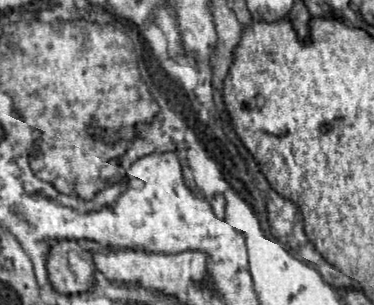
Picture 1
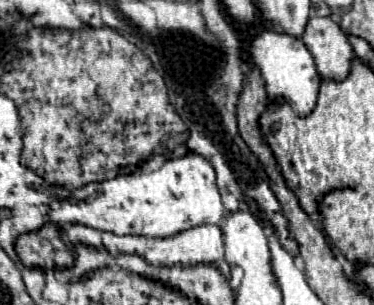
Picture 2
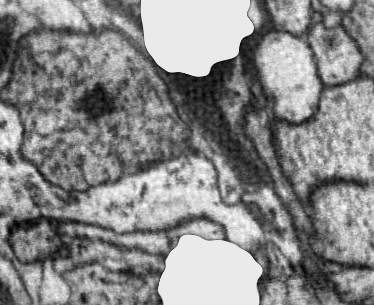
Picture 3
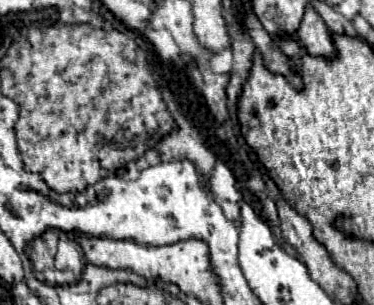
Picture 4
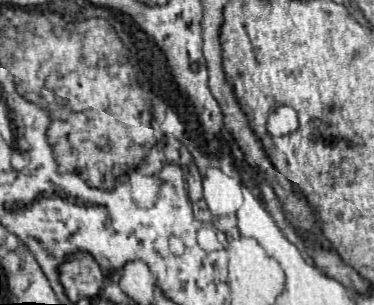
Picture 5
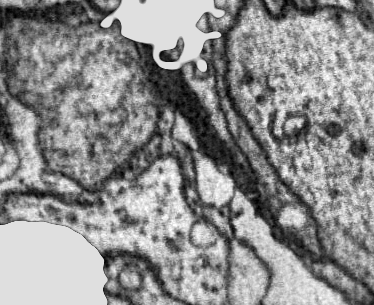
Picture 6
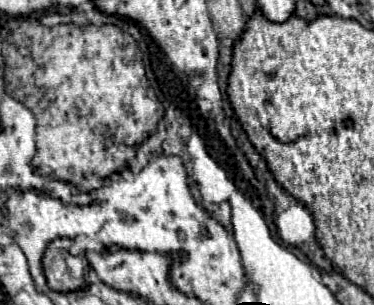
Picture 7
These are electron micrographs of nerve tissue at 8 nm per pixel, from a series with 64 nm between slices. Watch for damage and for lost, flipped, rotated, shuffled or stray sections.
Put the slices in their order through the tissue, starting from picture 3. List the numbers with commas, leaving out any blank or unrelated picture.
3, 2, 4, 1, 7, 6, 5

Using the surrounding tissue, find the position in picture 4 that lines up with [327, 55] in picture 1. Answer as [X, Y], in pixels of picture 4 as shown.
[336, 61]

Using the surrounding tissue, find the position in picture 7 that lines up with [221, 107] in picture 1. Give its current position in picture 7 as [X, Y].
[230, 113]

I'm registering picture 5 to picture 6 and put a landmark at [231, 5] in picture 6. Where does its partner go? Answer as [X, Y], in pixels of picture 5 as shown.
[224, 2]

